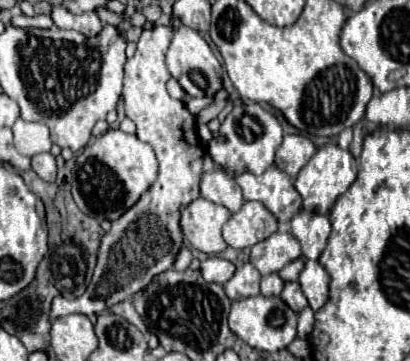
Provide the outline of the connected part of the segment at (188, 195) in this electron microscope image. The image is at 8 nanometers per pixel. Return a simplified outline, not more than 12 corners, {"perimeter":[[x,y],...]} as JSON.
{"perimeter":[[170,27],[140,35],[122,99],[160,161],[102,237],[98,277],[52,319],[132,299],[174,265],[200,197],[196,117],[166,83]]}

